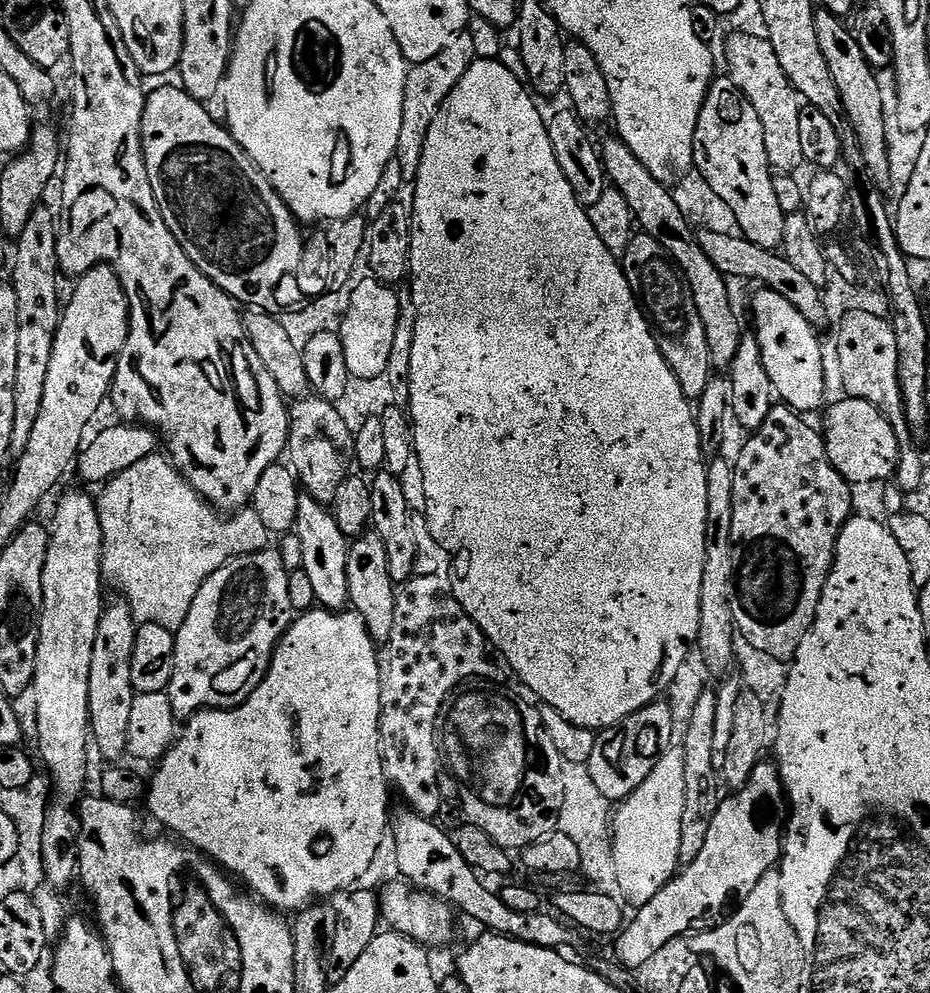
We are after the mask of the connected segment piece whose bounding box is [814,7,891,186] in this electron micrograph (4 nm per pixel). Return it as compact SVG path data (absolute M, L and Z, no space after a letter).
M817 7L814 18L814 34L818 34L818 47L822 50L822 58L826 58L826 66L830 66L830 78L834 78L834 86L840 91L840 101L850 126L854 126L854 134L860 143L862 158L868 167L868 173L881 186L891 185L890 159L887 157L886 121L882 114L881 87L876 77L877 69L866 62L866 54L862 54L862 46L858 46L855 31L847 28L845 21L830 10Z

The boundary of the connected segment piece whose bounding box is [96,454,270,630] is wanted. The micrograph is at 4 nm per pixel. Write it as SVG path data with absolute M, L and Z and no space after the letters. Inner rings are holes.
M164 454L142 458L129 469L113 477L99 489L96 513L104 535L104 549L100 551L100 575L121 592L123 603L140 624L157 624L173 630L186 622L190 606L206 578L214 574L227 560L261 552L269 547L270 533L262 518L250 506L231 514L221 514L207 500L203 500L184 480Z

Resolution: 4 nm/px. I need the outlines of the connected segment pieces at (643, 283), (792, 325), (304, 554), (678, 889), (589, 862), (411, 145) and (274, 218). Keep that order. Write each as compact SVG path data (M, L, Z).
M643 234L633 235L622 263L626 282L630 282L630 290L644 311L654 342L658 342L658 350L662 350L662 358L666 358L670 370L674 370L682 394L686 394L690 402L699 400L702 390L712 381L714 369L706 342L706 326L702 326L702 314L698 314L698 306L694 306L694 294L684 272L658 241Z
M766 287L759 291L752 300L752 312L756 315L754 335L762 350L762 366L766 366L766 374L770 374L773 393L801 414L823 409L824 352L816 337L817 329L786 302L782 294Z
M301 495L298 502L298 518L294 537L300 543L300 560L305 574L314 585L316 604L324 610L344 610L349 607L348 583L346 582L346 558L348 557L349 537L338 530L338 522L331 511L314 497Z
M762 762L742 787L735 789L734 794L728 795L721 799L718 810L714 814L714 822L710 822L710 830L706 833L706 842L698 858L694 858L694 862L683 865L682 870L677 871L672 881L662 890L658 890L654 898L650 898L650 902L639 905L635 909L636 917L633 920L631 917L615 937L614 959L621 968L633 970L643 966L653 957L655 951L666 945L666 942L671 942L678 936L687 937L693 929L700 926L695 924L700 924L711 916L723 917L733 905L747 898L750 890L754 890L754 886L762 882L767 872L773 871L779 865L784 851L786 821L790 815L790 805L784 784L780 781L779 768L775 763Z
M573 767L562 778L562 810L558 821L558 831L574 841L580 855L579 875L593 880L593 885L608 886L614 880L614 862L612 861L612 833L610 831L610 801L598 794L594 778L587 776L585 769Z
M465 30L456 35L434 58L409 67L403 100L402 127L401 133L398 134L398 150L395 158L400 163L405 185L413 185L416 181L422 150L425 148L425 134L429 132L434 114L477 58L472 33Z
M179 86L156 88L153 92L151 89L147 93L144 101L144 113L140 122L140 146L144 154L146 174L150 178L150 190L154 190L154 202L158 202L158 210L162 214L170 234L174 234L178 246L182 246L182 250L190 258L190 262L194 262L194 266L198 266L198 270L202 274L206 274L206 278L213 280L226 295L231 296L237 305L247 306L249 309L256 304L264 305L264 308L270 309L291 308L293 304L296 304L295 299L298 298L298 293L296 293L295 280L292 280L290 273L291 270L302 266L301 261L296 258L296 250L300 250L304 246L304 236L300 233L301 225L293 216L292 211L282 202L278 193L272 189L267 178L256 169L255 162L244 153L242 146L238 146L232 133L221 121L219 124L204 108L207 107L201 101L193 98L189 92L185 92Z

